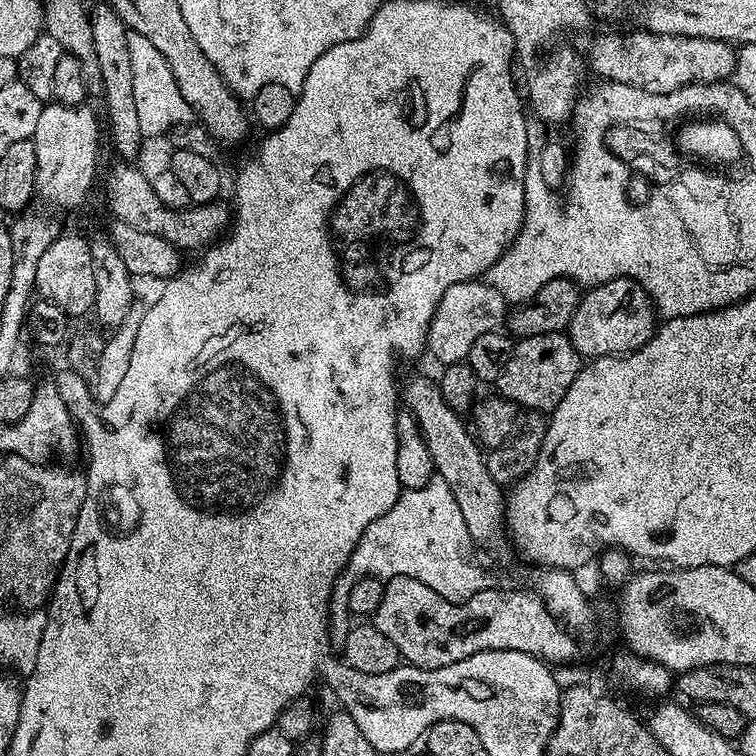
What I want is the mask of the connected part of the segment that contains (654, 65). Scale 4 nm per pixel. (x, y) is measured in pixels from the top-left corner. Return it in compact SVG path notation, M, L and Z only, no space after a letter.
M635 31L629 36L608 32L589 42L586 64L591 71L593 68L600 75L601 81L629 84L639 90L650 91L651 94L670 94L687 84L727 81L736 65L733 45L721 40Z

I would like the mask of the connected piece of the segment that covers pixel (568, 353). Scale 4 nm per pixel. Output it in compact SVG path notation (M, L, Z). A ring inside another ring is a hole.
M564 332L517 339L512 345L510 362L506 362L502 374L494 381L494 388L501 397L521 409L551 414L558 402L566 398L566 390L570 390L574 378L578 378L581 367L582 358Z

